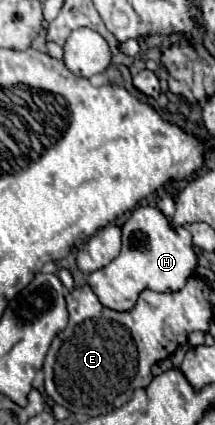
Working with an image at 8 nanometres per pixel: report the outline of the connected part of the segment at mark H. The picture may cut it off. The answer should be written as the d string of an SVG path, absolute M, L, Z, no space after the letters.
M138 206L136 210L132 210L132 216L124 222L122 226L122 252L118 254L118 258L114 258L108 266L94 270L86 276L86 282L90 284L90 288L94 290L94 294L98 296L98 300L112 310L128 310L132 308L132 304L136 304L136 296L144 290L150 288L154 292L176 292L184 286L184 280L188 280L188 276L194 274L196 268L196 254L192 248L192 236L186 228L172 228L168 218L152 206Z

